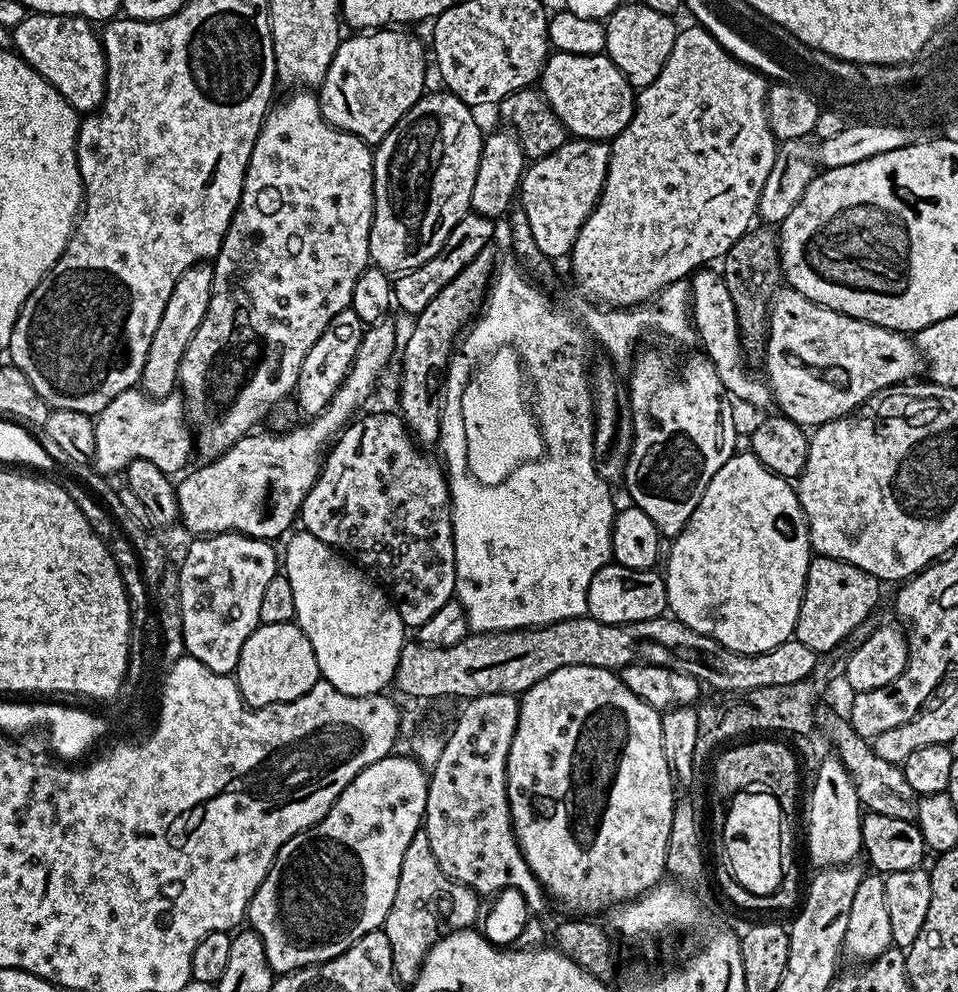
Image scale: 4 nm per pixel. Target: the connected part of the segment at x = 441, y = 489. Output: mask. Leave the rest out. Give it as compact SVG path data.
M395 411L363 416L353 419L336 437L322 461L314 486L302 502L298 520L303 531L314 534L314 538L326 542L371 573L399 601L405 629L415 630L456 595L452 495L448 492L448 477L443 463L435 455L424 453L427 451L417 443L408 425Z

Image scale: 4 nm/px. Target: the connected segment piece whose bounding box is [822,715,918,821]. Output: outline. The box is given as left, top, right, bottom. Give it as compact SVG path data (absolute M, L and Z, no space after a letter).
M843 715L840 716L828 716L825 720L823 717L822 728L824 724L825 734L832 739L832 744L836 747L835 759L840 760L850 774L850 782L854 782L854 790L861 805L868 812L886 814L886 818L915 821L918 793L912 789L910 782L906 782L903 767L886 762L886 758L878 758L871 743L856 733L852 721Z

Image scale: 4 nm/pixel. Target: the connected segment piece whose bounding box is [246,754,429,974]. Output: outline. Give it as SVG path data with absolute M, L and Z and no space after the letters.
M386 755L361 770L321 820L294 834L280 847L266 878L262 878L262 886L258 886L248 904L246 920L252 923L251 931L262 938L266 962L270 962L273 973L296 972L338 958L358 938L383 929L386 914L390 914L390 902L394 902L394 890L398 890L398 870L402 870L404 851L410 846L410 838L422 828L428 793L426 769L411 755L396 755Z

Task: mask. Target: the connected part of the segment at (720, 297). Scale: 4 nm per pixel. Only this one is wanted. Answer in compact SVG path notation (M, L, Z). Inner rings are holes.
M705 266L692 273L690 277L690 311L695 339L700 339L703 355L714 366L718 378L722 382L725 393L733 401L741 400L752 408L764 408L773 403L772 390L767 379L755 376L753 369L744 359L744 351L740 345L738 318L734 315L734 302L730 298L730 290L726 290L726 282L715 267Z

